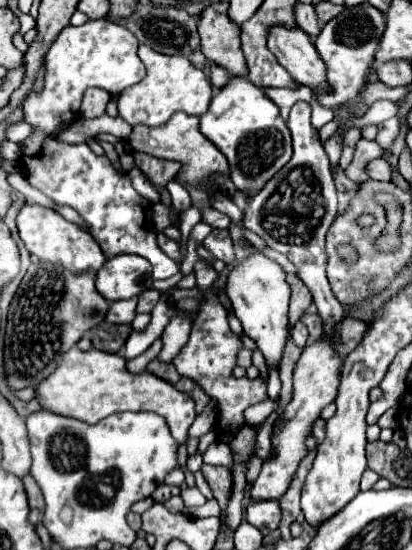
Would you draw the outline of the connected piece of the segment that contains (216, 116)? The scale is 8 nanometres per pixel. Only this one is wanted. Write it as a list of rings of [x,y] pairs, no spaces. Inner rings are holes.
[[[231,78],[227,88],[221,88],[213,96],[207,112],[201,116],[199,128],[201,134],[225,154],[233,172],[233,184],[239,190],[257,192],[271,176],[275,176],[275,172],[279,172],[279,168],[291,160],[293,154],[291,134],[287,124],[281,122],[279,108],[247,78]]]

